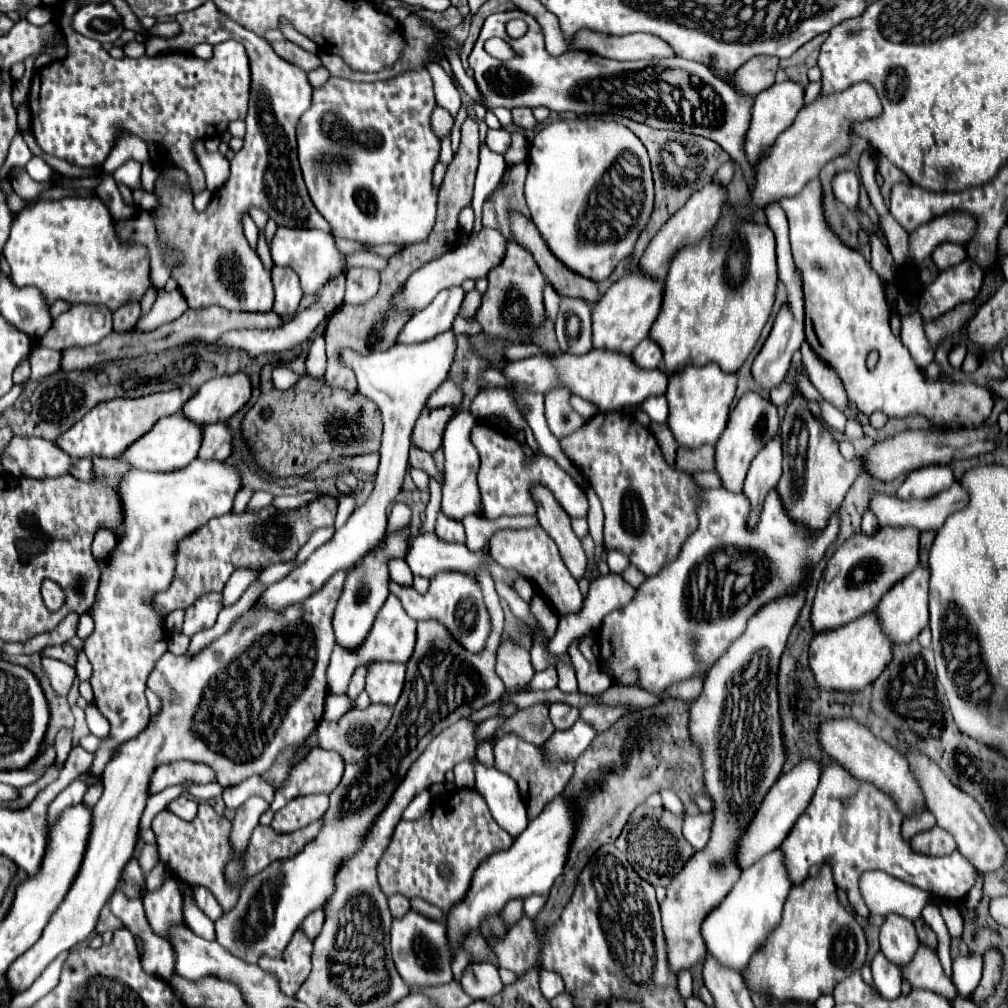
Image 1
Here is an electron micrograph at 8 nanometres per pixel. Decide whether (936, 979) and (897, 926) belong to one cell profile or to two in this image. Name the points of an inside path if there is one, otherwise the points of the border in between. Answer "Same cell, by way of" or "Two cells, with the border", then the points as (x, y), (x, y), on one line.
Two cells, with the border (902, 968), (905, 965), (907, 965), (907, 963), (910, 963), (913, 960), (913, 957), (916, 955), (917, 949), (920, 947), (920, 944)

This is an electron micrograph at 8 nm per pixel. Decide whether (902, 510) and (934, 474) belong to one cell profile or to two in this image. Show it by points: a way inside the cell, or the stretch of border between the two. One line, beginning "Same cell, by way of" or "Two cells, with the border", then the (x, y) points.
Two cells, with the border (896, 496), (904, 500), (930, 499), (949, 489), (956, 481)

